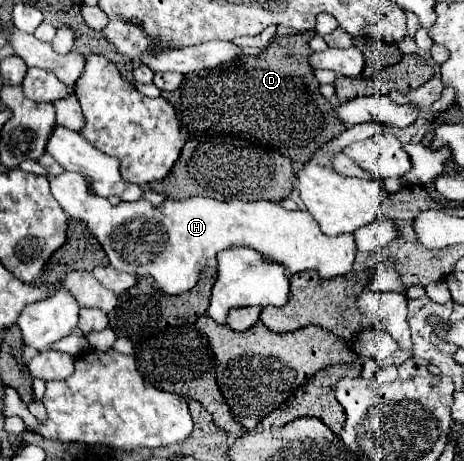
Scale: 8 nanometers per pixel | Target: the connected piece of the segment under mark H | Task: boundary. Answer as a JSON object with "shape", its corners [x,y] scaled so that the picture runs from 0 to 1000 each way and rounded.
{"shape":[[[168,373],[112,382],[108,412],[142,464],[190,486],[241,577],[280,594],[328,599],[358,638],[414,629],[444,564],[461,560],[474,542],[504,534],[573,547],[616,577],[621,599],[651,586],[681,586],[694,603],[720,603],[754,590],[763,577],[767,525],[759,508],[703,512],[664,460],[621,460],[578,434],[474,438],[418,425],[405,434],[358,434],[349,447],[328,447],[315,434],[241,447],[228,430],[194,421],[185,386]]]}

